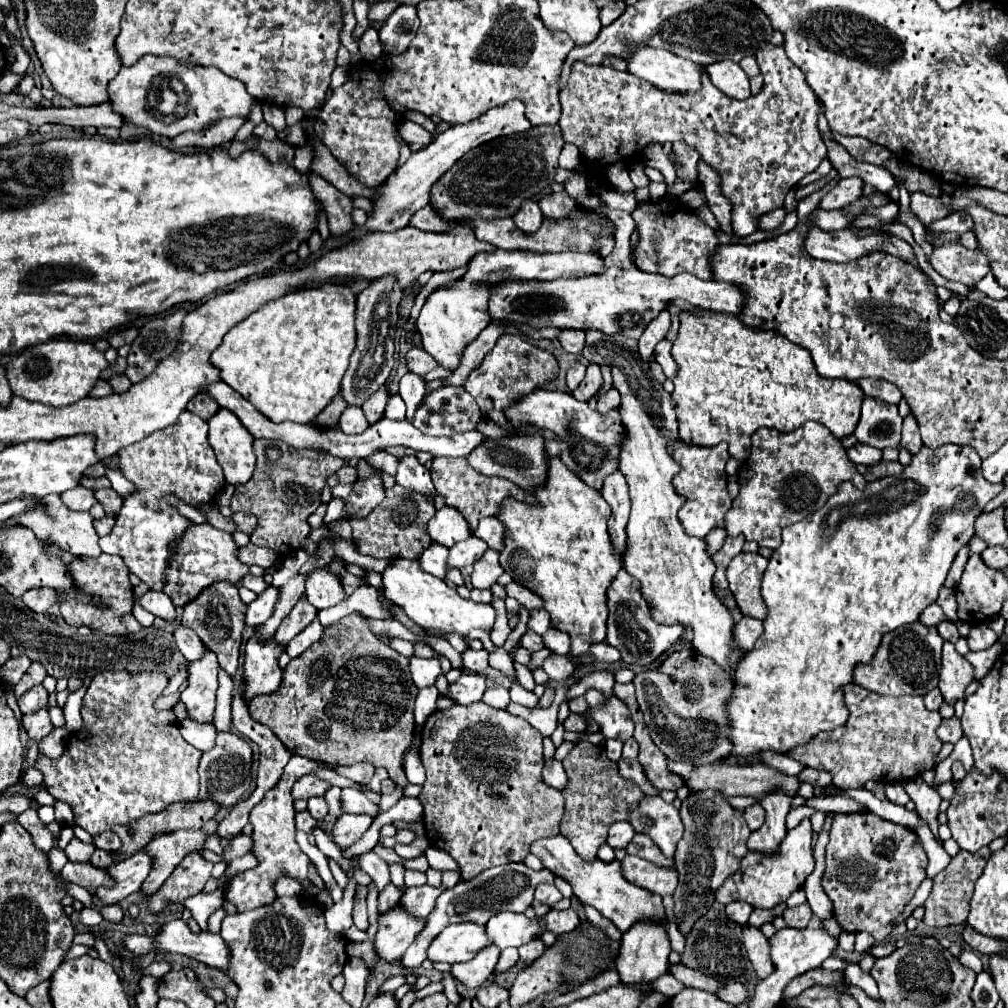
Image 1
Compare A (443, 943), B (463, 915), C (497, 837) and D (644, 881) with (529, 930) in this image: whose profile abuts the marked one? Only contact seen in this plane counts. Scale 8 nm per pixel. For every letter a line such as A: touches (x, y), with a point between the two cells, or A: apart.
A: touches (487, 935)
B: touches (503, 910)
C: apart
D: apart

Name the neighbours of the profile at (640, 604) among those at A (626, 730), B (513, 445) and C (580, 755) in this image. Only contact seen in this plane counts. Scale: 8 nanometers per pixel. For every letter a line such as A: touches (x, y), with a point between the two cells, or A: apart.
A: apart
B: apart
C: apart

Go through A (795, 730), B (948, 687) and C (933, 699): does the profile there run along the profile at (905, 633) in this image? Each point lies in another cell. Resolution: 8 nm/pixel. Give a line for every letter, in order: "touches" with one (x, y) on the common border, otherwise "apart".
A: touches (879, 645)
B: touches (940, 664)
C: touches (929, 690)

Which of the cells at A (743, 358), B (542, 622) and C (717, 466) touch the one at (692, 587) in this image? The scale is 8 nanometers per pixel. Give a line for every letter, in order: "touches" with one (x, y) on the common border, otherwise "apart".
A: touches (676, 415)
B: apart
C: touches (681, 493)

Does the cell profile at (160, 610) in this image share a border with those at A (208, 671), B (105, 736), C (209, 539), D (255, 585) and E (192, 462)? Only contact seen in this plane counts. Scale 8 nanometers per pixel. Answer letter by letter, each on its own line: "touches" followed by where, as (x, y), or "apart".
A: apart
B: apart
C: touches (170, 598)
D: apart
E: touches (155, 592)

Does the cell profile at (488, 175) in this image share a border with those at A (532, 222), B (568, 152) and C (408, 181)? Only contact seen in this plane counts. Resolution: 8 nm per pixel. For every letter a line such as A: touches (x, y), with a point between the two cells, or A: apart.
A: touches (522, 203)
B: touches (559, 154)
C: touches (469, 152)

